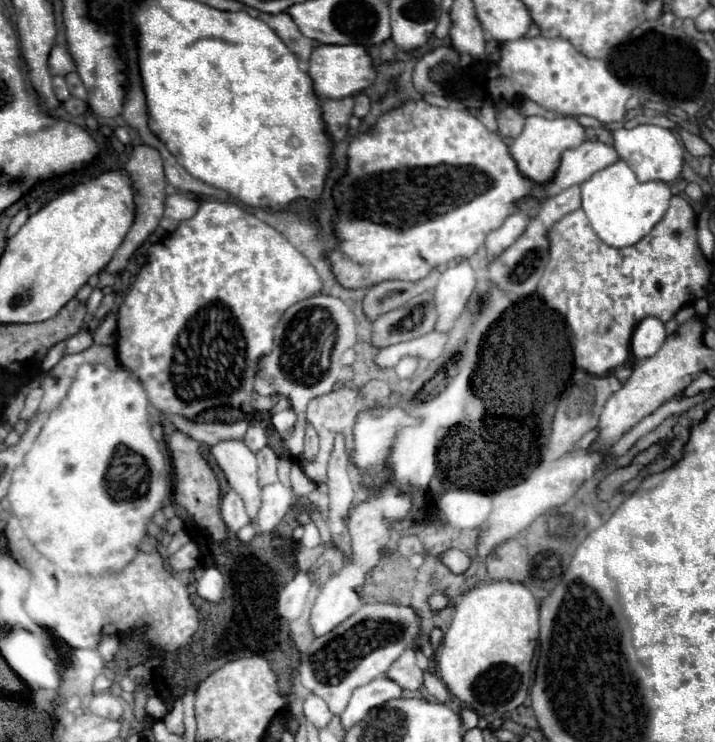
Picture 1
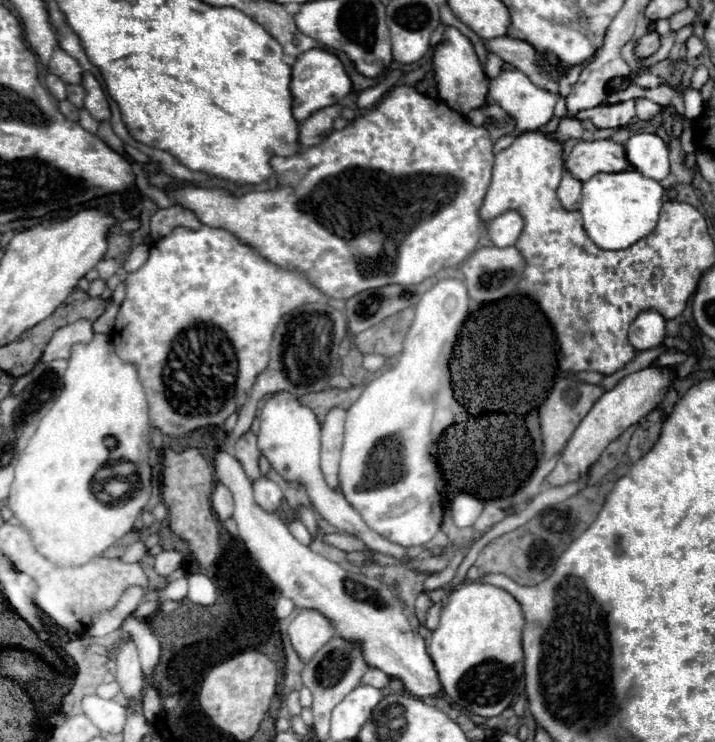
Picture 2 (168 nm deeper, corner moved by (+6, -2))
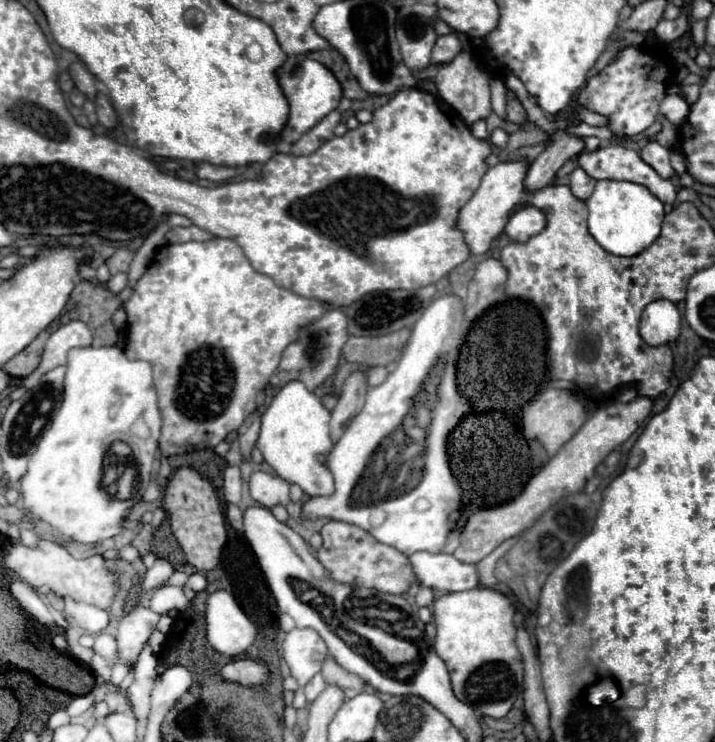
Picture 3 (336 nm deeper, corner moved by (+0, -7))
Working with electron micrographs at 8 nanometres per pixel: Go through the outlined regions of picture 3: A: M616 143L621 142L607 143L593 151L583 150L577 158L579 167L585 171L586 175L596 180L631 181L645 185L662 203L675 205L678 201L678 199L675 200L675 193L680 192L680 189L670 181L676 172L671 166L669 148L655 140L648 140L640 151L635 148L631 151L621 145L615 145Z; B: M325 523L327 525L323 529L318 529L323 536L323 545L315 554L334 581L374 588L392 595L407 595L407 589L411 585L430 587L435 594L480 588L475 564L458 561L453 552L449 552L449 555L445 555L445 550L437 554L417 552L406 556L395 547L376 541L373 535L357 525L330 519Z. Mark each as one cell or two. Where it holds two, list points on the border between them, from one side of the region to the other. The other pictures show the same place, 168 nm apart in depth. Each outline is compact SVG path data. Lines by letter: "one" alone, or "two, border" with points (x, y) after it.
A: two, border (639, 151), (639, 155), (654, 170), (663, 178), (669, 179)
B: two, border (408, 556), (407, 558), (413, 569), (417, 584)

